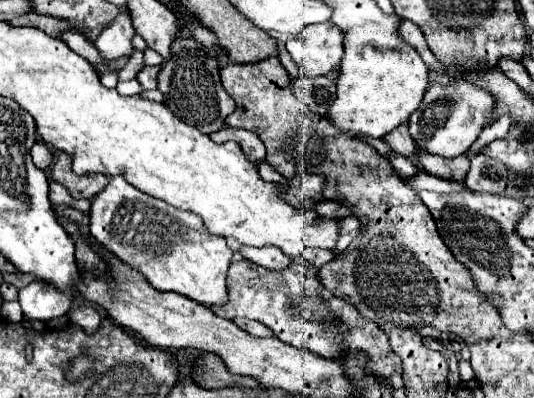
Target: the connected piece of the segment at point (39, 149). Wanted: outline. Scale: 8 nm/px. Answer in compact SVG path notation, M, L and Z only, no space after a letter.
M36 143L36 145L32 147L30 155L32 155L32 161L34 161L34 165L36 165L38 169L46 169L46 167L52 165L52 153L50 153L50 149L46 149L42 143L40 143L40 145Z

